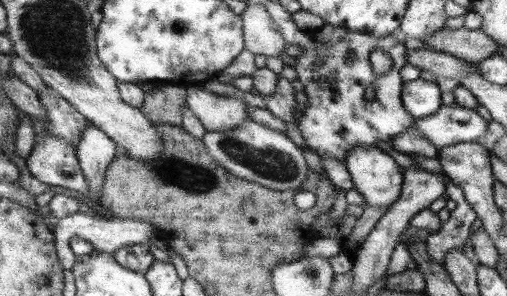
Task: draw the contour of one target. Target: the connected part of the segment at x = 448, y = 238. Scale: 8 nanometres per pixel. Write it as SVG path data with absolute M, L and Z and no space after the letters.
M447 181L445 192L450 200L455 202L455 208L451 210L441 227L435 234L430 234L425 239L426 251L429 253L433 262L442 264L443 253L449 249L462 249L468 238L469 228L476 215L466 204L462 191Z

